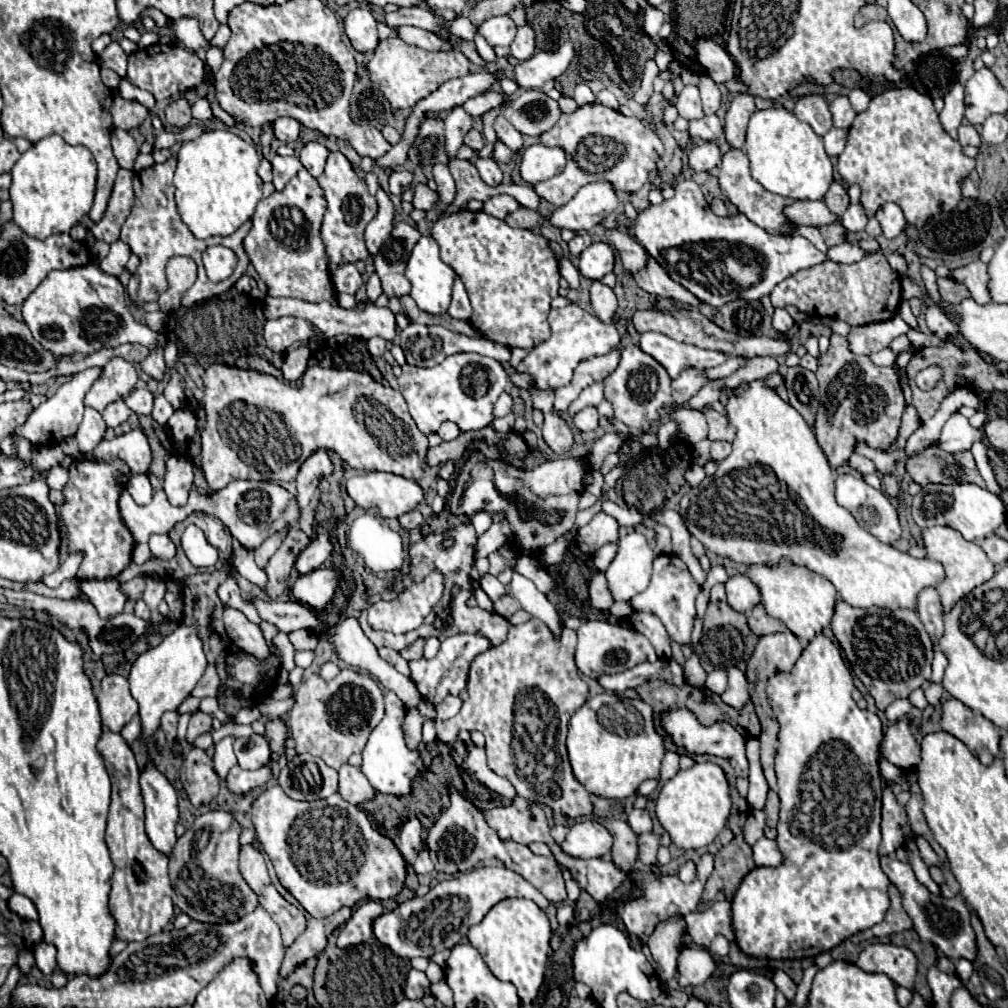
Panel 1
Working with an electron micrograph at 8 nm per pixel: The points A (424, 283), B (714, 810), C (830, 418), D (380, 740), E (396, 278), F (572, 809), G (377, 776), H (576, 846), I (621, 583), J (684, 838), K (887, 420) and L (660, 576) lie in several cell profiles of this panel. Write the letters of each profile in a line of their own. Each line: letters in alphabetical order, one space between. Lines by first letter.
A
B J
C K
D G
E
F
H
I
L

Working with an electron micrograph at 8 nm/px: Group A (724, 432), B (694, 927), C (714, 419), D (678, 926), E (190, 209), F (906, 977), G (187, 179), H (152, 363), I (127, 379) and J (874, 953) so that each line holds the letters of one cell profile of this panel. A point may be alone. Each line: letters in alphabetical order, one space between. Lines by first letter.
A C
B
D
E G
F J
H
I

